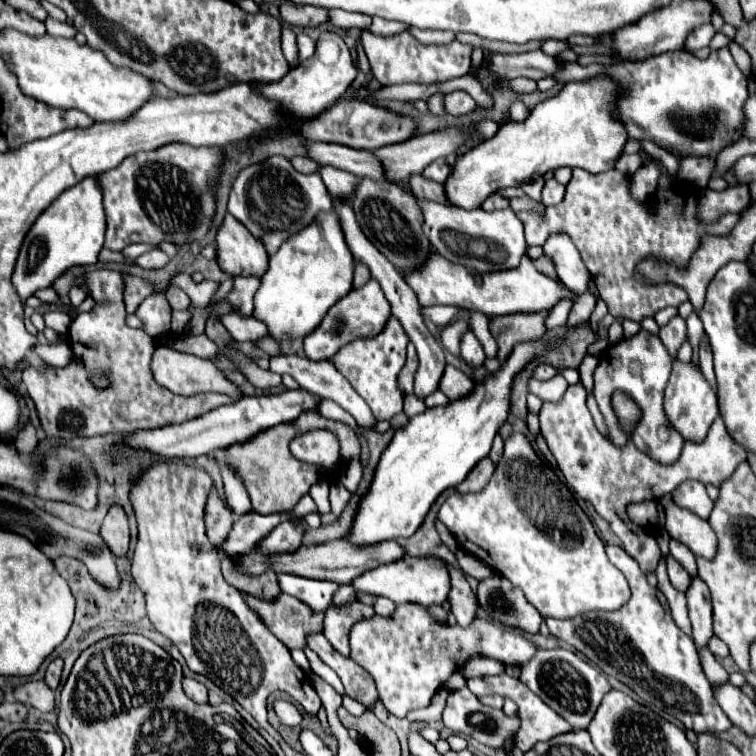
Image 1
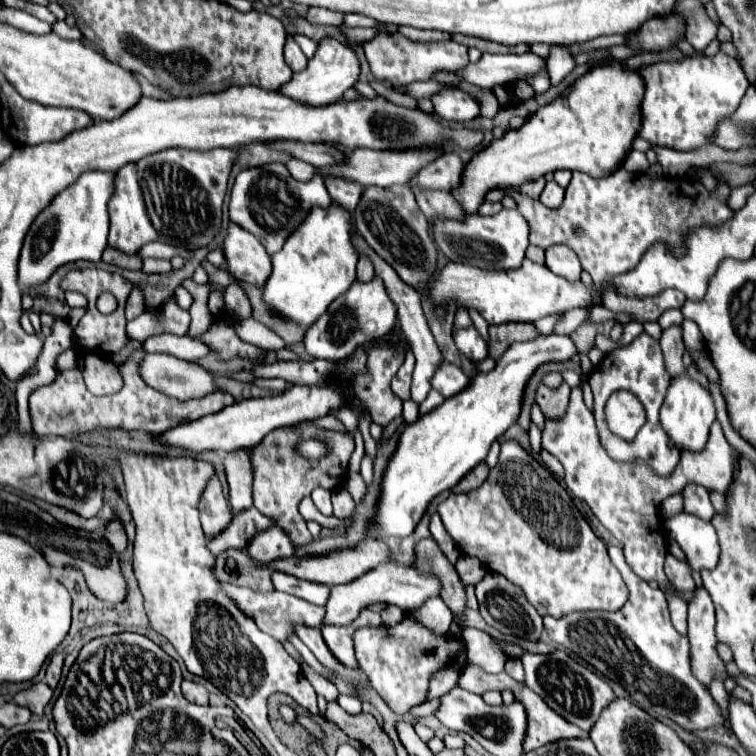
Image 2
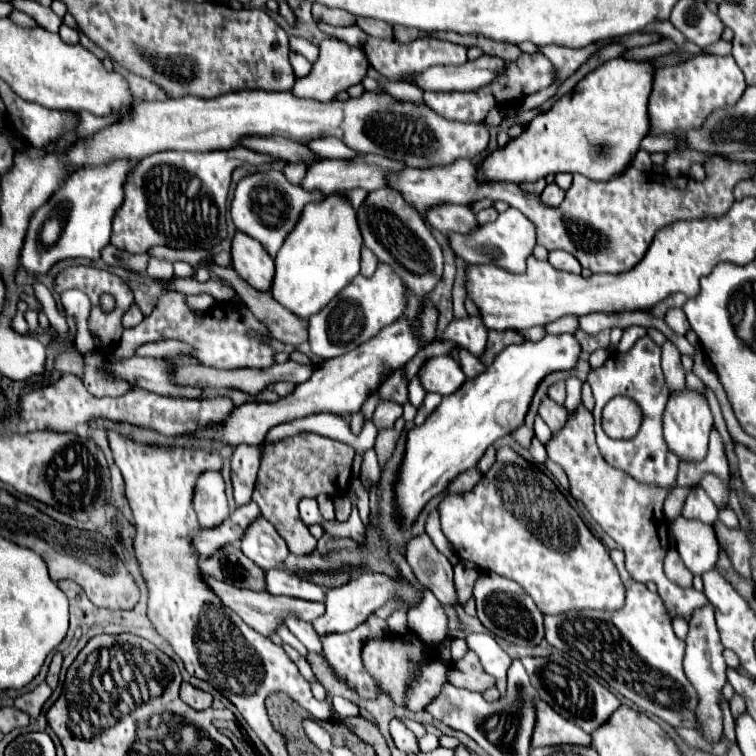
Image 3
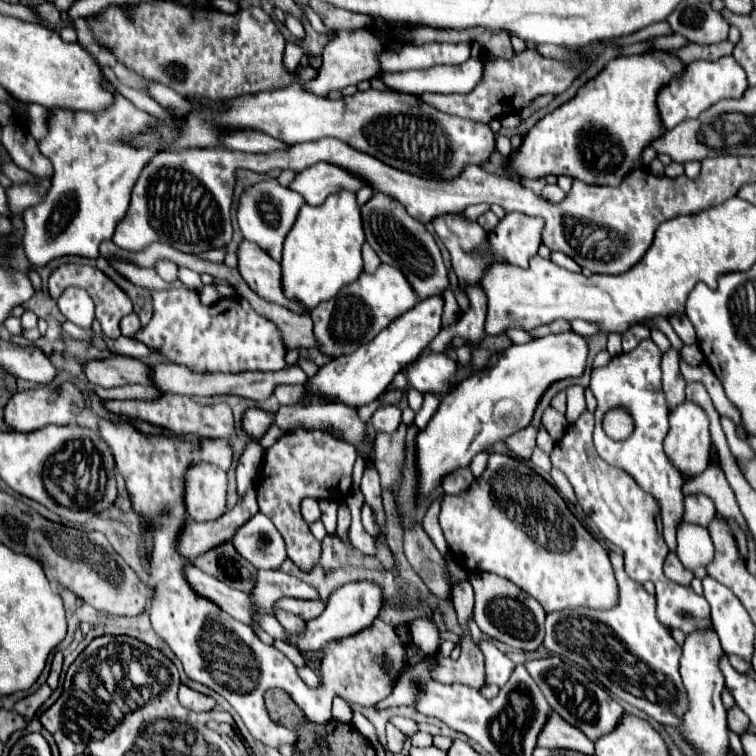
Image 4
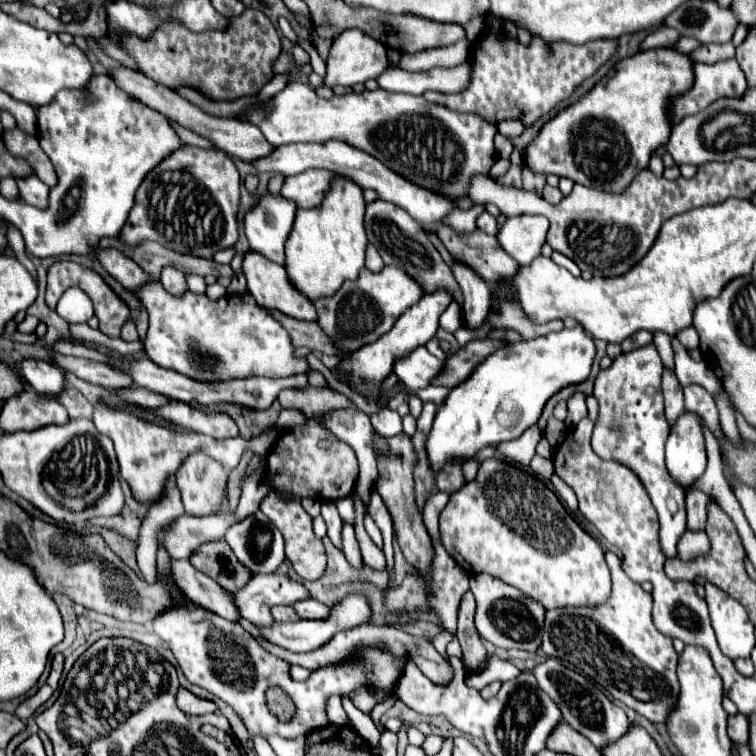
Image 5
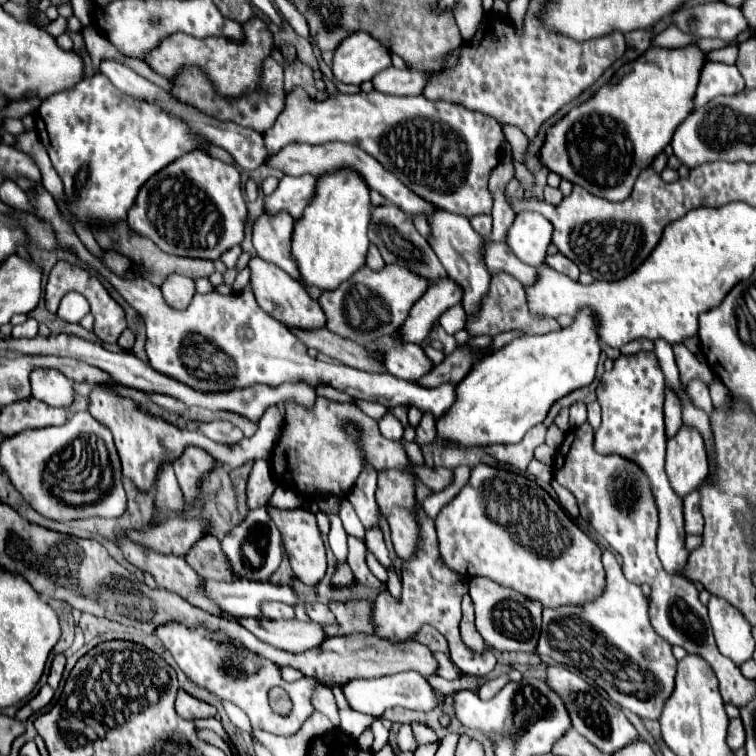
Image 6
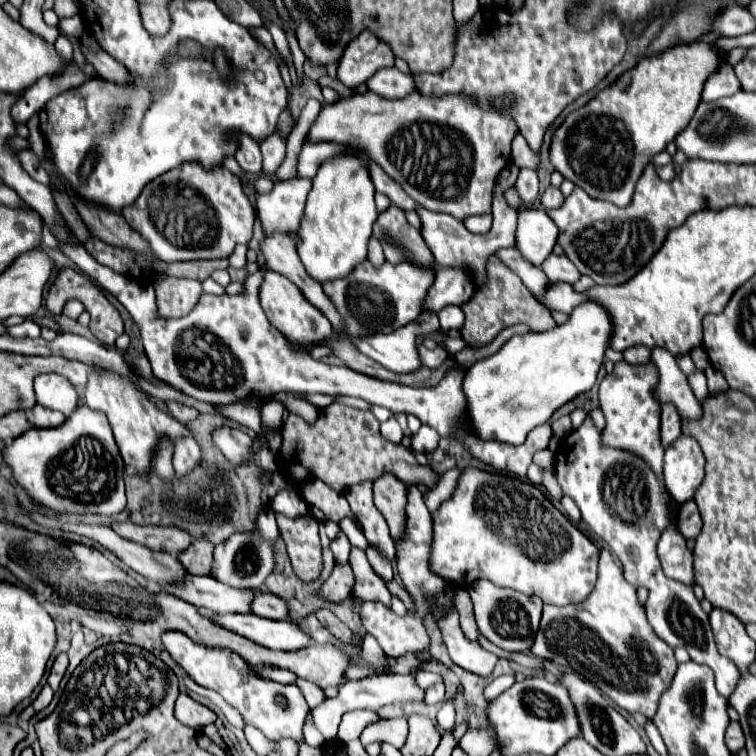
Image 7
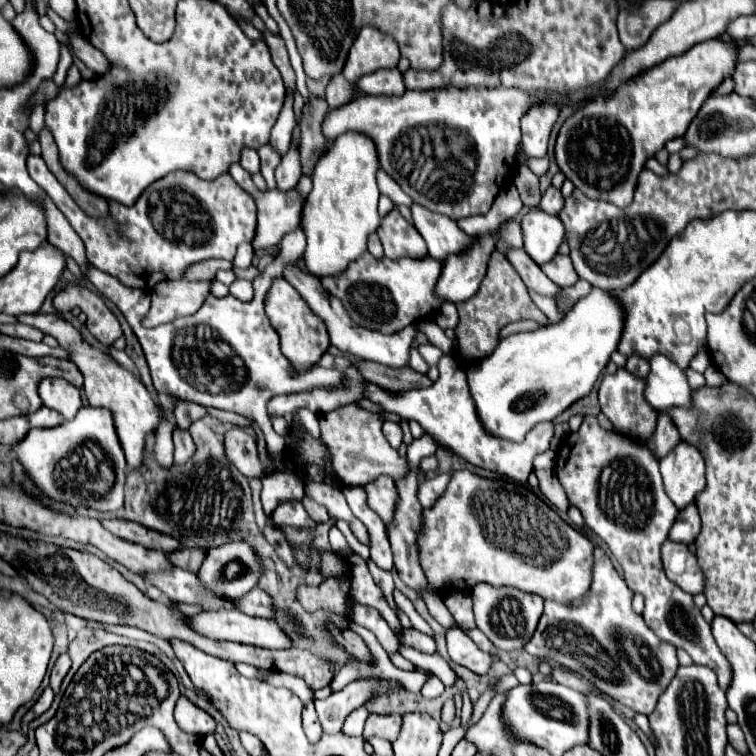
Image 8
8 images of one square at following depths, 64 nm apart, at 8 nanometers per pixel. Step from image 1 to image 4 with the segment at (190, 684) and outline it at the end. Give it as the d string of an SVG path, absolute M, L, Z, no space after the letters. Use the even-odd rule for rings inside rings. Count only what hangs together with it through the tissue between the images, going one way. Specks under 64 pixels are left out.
M180 684L180 692L178 692L178 700L184 708L194 710L194 712L206 712L212 710L216 700L212 696L204 696L192 688L188 688L186 684Z

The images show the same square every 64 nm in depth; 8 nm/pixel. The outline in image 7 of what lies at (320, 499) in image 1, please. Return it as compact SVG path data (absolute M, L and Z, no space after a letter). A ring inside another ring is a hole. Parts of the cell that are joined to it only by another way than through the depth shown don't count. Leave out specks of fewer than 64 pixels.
M340 530L340 532L338 532L338 536L330 542L330 548L332 548L332 552L334 552L336 562L340 562L340 564L346 564L346 562L348 562L350 542L348 542L348 538L344 536L344 532L342 532L342 530Z

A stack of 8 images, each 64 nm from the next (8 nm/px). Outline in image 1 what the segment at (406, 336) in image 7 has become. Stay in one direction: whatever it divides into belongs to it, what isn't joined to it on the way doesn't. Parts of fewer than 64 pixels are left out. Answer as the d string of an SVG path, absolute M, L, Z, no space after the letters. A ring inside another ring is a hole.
M446 366L444 370L444 380L440 380L440 390L450 398L450 400L460 400L468 394L472 394L476 388L476 382L464 374L462 370L454 366Z

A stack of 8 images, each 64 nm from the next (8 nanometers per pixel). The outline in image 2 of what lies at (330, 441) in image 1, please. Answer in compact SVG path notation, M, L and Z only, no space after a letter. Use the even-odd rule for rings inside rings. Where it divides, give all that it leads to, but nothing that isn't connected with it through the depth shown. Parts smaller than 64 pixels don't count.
M308 438L308 440L300 440L296 444L296 450L300 456L308 458L308 460L318 460L328 456L328 444L324 444L322 438Z

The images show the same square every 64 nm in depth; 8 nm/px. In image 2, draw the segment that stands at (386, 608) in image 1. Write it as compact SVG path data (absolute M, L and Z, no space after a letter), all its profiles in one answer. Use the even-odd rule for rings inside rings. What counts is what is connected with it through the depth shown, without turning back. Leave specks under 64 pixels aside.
M387 605L381 612L382 621L387 626L395 626L402 620L404 611L398 606Z

